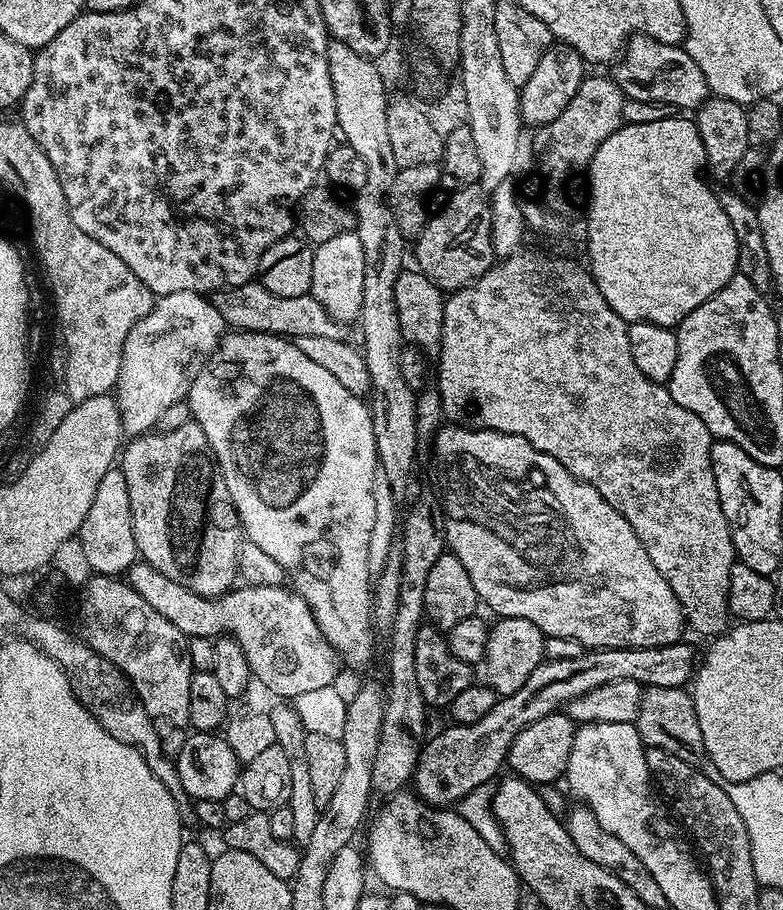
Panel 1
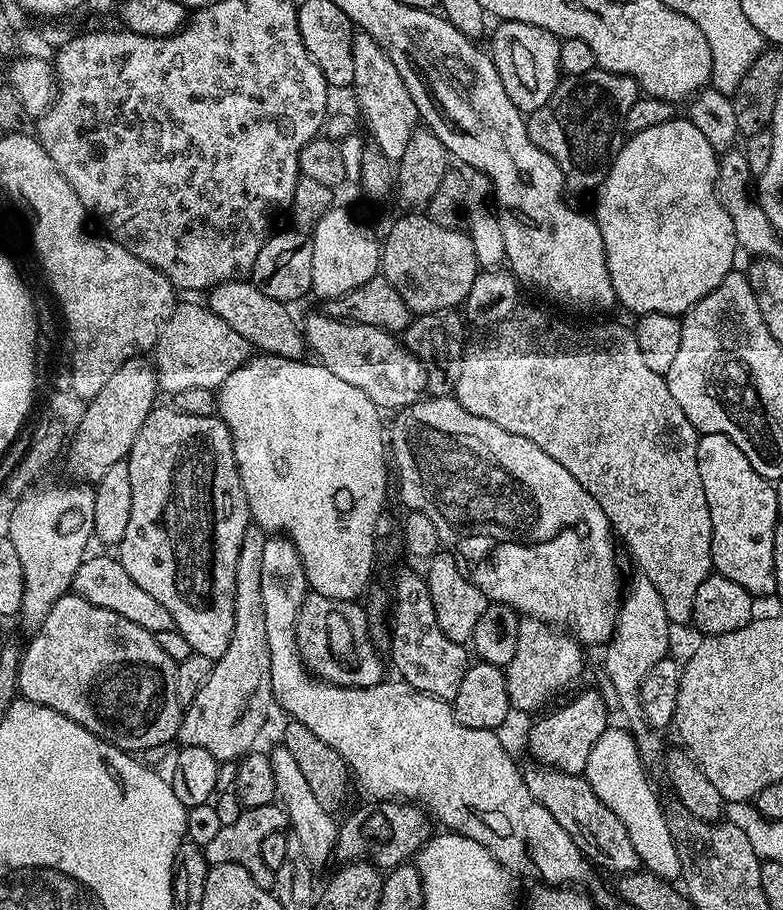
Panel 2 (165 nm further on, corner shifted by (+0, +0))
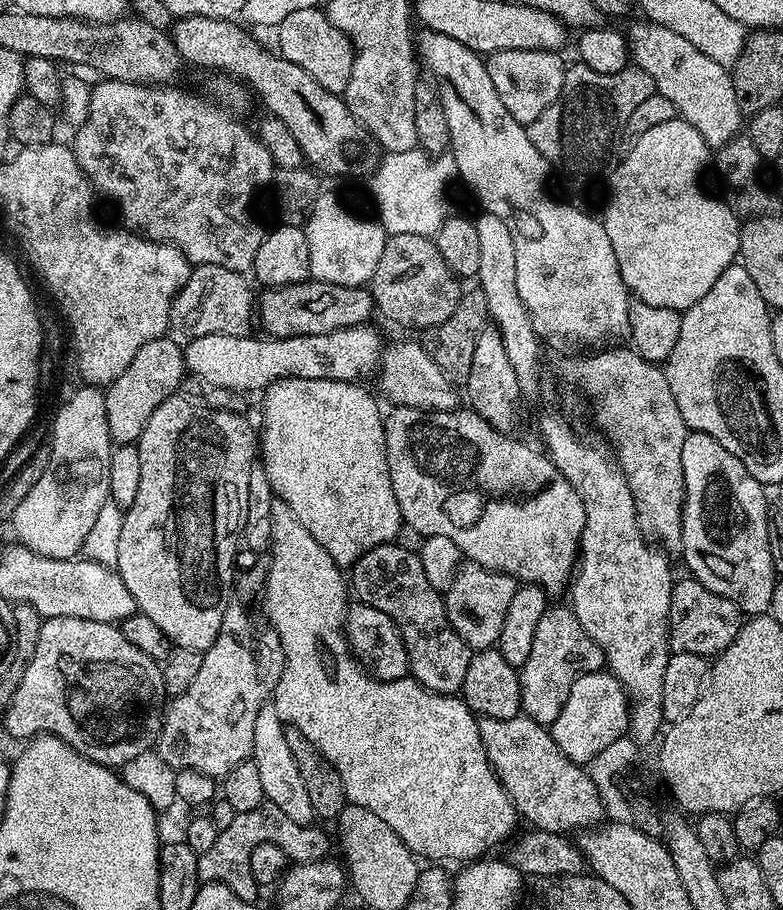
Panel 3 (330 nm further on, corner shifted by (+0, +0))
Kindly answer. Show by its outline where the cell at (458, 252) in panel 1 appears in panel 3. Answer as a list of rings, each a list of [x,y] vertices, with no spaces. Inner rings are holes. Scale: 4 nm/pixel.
[[[418,234],[389,235],[384,241],[378,270],[374,270],[370,291],[374,308],[388,320],[404,328],[427,330],[446,322],[458,306],[462,295],[461,281],[439,253],[435,239]]]

